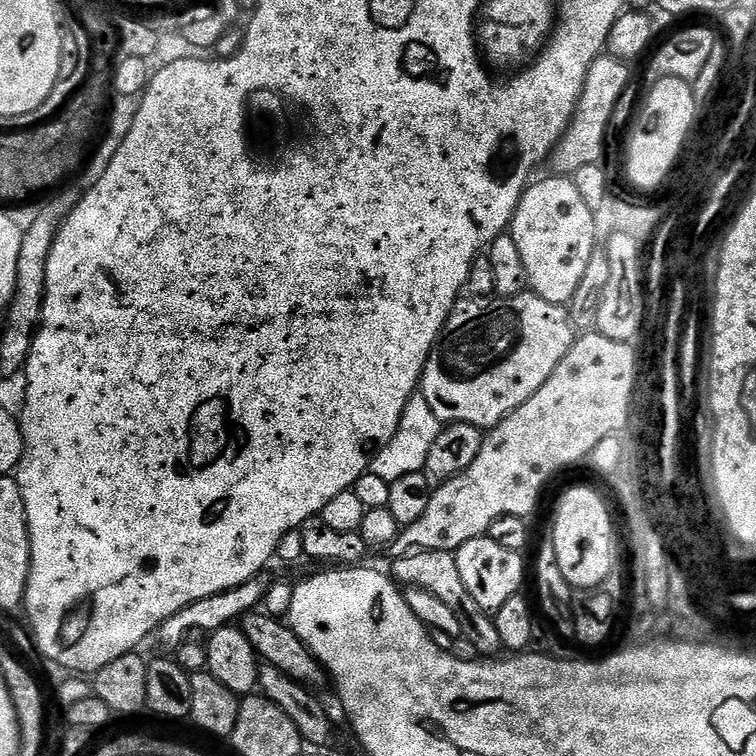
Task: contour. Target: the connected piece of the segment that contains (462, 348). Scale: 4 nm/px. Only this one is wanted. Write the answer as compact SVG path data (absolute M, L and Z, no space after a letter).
M531 290L503 298L461 298L428 355L418 388L441 425L469 424L491 430L544 385L573 343L567 307L546 302Z

